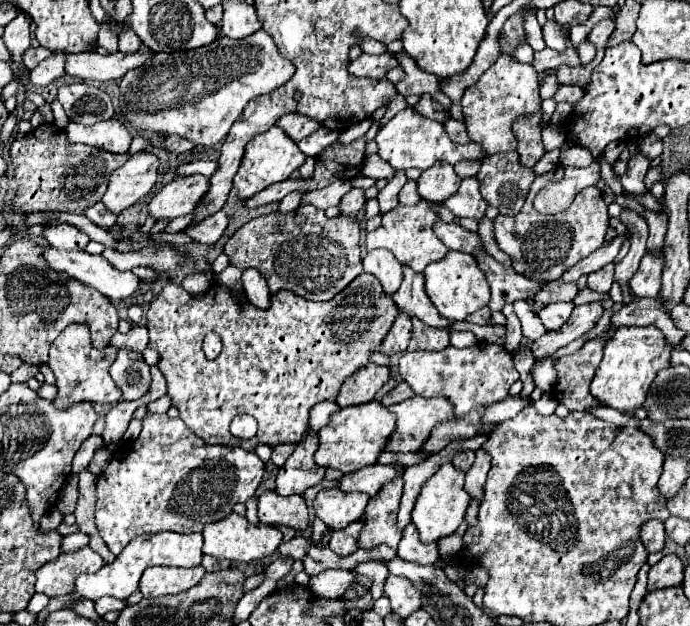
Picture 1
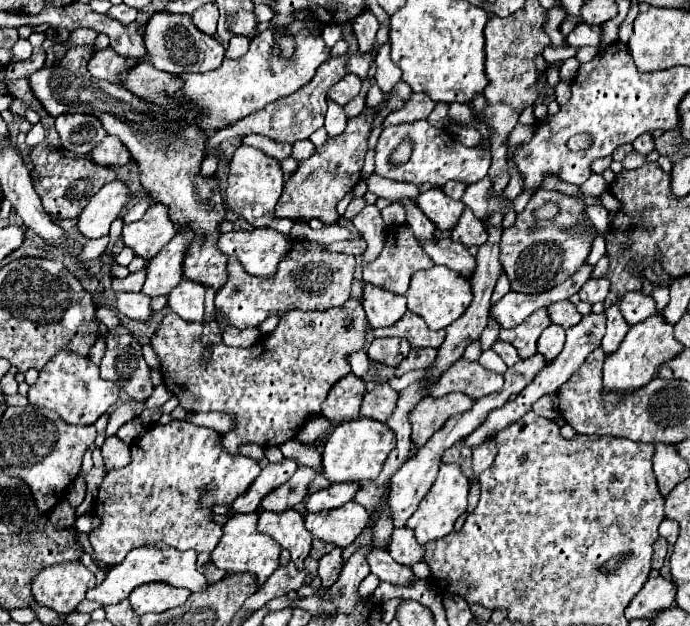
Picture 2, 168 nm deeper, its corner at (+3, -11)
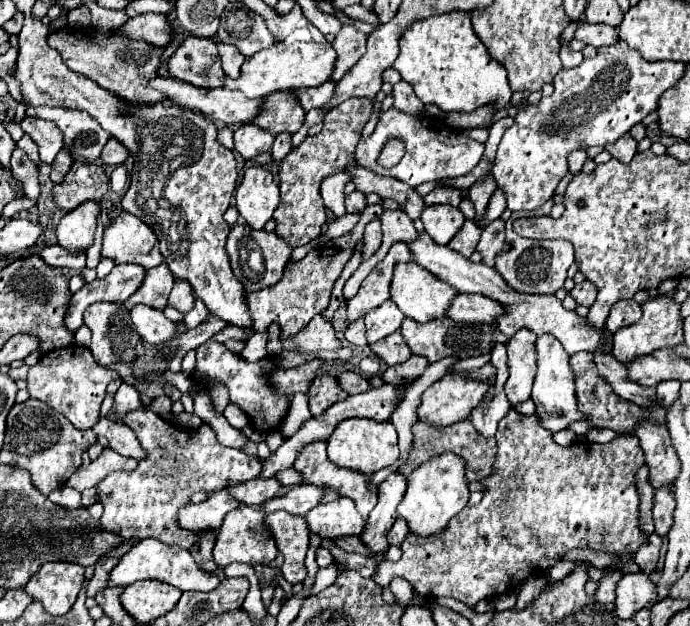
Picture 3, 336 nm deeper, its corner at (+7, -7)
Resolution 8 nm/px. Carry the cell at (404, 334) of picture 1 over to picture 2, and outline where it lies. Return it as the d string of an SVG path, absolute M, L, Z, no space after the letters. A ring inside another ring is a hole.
M381 337L381 339L373 339L373 343L367 349L367 355L371 361L389 365L389 367L397 367L403 357L407 357L411 345L407 339L401 337Z

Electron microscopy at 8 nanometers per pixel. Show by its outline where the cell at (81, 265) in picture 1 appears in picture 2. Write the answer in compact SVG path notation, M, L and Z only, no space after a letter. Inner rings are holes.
M121 291L121 293L115 293L115 305L117 305L117 311L129 319L137 319L137 321L147 321L153 311L149 307L149 301L151 297L147 297L145 293L137 291Z

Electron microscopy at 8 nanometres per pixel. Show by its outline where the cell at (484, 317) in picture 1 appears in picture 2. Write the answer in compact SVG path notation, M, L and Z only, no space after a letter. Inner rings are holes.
M407 309L405 315L397 323L393 323L391 327L383 327L383 329L373 331L373 337L389 337L389 335L409 339L409 343L413 347L435 347L435 349L439 349L443 339L445 339L446 332L444 329L431 331L419 315L415 315Z

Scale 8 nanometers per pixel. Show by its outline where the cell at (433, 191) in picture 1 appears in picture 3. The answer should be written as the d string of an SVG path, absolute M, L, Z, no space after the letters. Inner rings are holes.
M439 205L439 207L425 207L421 213L423 227L427 235L437 243L437 245L447 245L451 237L463 227L465 219L463 213L451 205Z

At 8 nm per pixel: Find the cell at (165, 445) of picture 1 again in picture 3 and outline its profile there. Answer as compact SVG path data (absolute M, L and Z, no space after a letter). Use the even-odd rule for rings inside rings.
M139 407L123 417L123 425L137 435L141 447L149 453L135 471L115 471L97 485L99 501L105 507L101 525L107 531L119 533L123 543L133 537L155 537L167 545L191 549L199 535L175 527L175 513L189 503L189 495L197 491L221 491L229 481L251 481L263 471L259 459L249 457L241 449L221 445L215 431L205 423L199 429L183 429L161 419L149 407Z

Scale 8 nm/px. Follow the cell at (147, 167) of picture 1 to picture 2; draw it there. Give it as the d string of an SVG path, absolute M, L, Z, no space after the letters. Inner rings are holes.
M115 179L107 183L79 215L79 231L89 239L99 239L107 235L111 223L119 217L129 199L131 193L125 181Z

